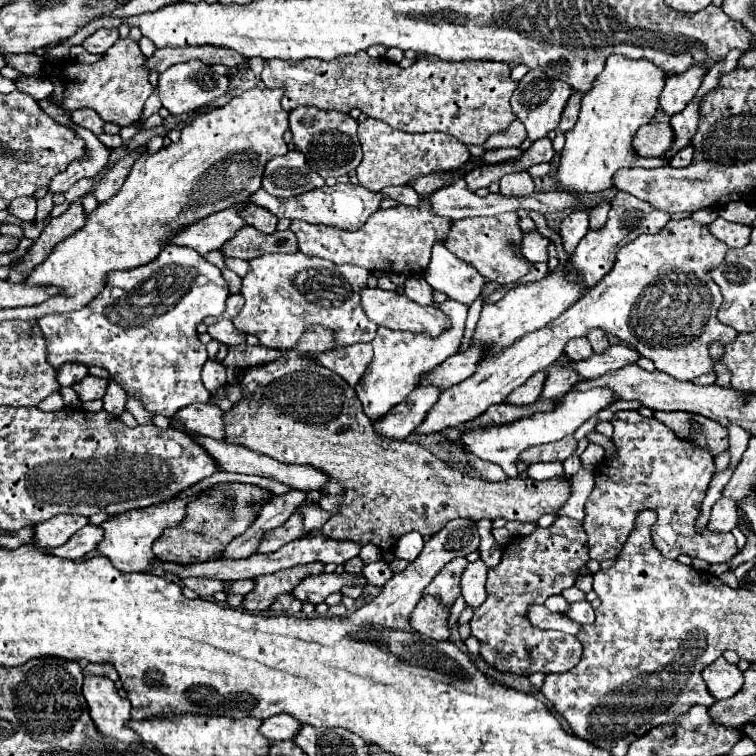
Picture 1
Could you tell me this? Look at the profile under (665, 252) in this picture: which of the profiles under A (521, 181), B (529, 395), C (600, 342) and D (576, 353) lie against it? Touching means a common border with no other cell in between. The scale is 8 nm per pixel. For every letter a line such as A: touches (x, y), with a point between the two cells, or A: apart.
A: apart
B: touches (522, 384)
C: touches (599, 328)
D: touches (570, 340)

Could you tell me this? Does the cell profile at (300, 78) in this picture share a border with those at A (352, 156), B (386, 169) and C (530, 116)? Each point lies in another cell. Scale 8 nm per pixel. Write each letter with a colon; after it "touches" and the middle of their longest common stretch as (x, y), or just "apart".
A: touches (319, 108)
B: touches (418, 132)
C: touches (510, 101)

